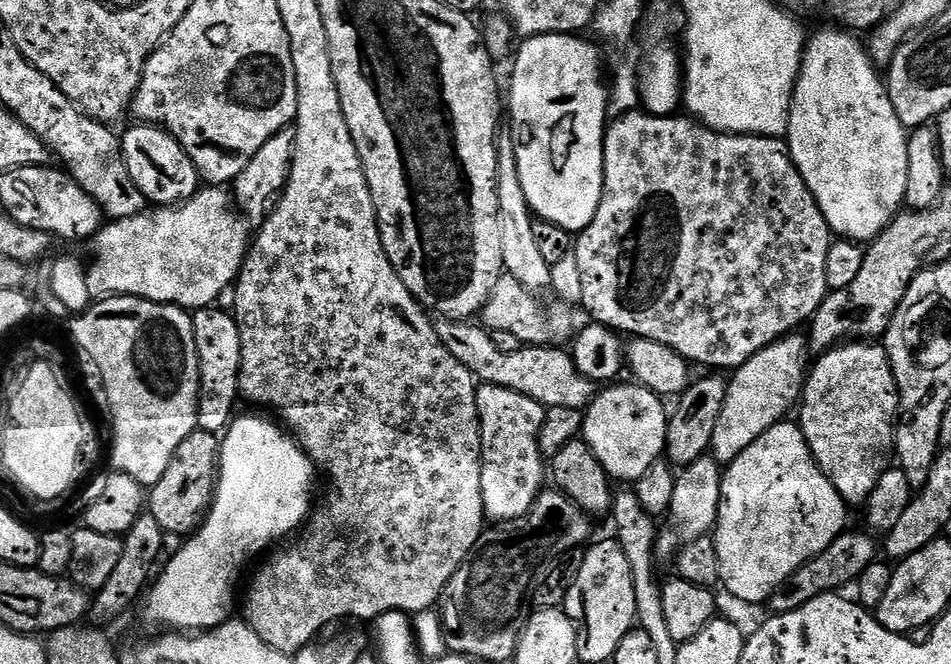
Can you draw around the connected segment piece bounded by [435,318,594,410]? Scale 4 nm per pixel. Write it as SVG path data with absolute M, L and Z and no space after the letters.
M440 318L435 325L438 338L446 350L450 350L462 366L469 368L477 381L526 394L526 398L534 398L534 402L543 404L545 409L570 406L584 410L594 399L594 384L579 372L571 355L563 347L525 346L517 352L503 352L494 346L492 333L479 323Z

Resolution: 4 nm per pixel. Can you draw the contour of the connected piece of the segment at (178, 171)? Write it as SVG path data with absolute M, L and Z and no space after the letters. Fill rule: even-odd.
M133 123L128 133L123 133L120 145L126 162L126 170L130 170L130 178L134 178L134 186L142 190L144 197L152 206L179 206L196 192L200 191L202 181L200 171L194 162L182 150L182 146L159 124Z

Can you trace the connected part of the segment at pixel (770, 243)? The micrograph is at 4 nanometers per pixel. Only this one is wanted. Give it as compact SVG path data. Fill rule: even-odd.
M633 110L617 115L615 119L604 130L604 193L600 205L590 226L583 228L574 240L578 274L582 277L580 300L592 315L591 319L617 334L629 332L627 335L632 338L641 336L662 342L662 346L678 350L678 354L693 365L705 364L708 370L740 368L750 362L758 350L766 350L766 346L778 342L783 336L793 335L800 327L803 329L828 297L826 254L834 236L812 191L789 156L787 143L775 136L736 136L732 132L716 132L687 114L654 116L644 110Z

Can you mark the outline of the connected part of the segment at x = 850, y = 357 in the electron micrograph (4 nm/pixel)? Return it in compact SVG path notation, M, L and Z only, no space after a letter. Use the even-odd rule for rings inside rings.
M845 342L839 348L832 348L829 352L823 353L819 357L820 360L811 365L810 371L807 373L804 382L804 391L802 399L798 404L798 423L802 434L806 438L806 442L810 446L810 450L814 454L814 458L818 462L818 466L822 470L822 474L826 474L826 478L834 486L834 490L838 490L838 494L843 498L845 505L857 506L863 505L870 498L870 494L874 490L874 486L878 486L878 478L882 478L882 474L894 460L894 449L896 447L896 421L900 410L900 393L896 390L896 379L892 373L892 363L888 360L888 351L876 342Z

